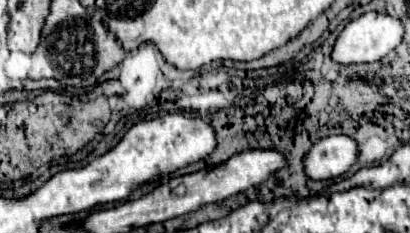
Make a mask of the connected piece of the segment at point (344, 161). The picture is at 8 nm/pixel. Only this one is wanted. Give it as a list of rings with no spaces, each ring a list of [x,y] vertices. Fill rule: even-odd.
[[[327,136],[307,152],[303,166],[309,178],[327,180],[345,174],[355,164],[357,156],[357,142],[351,136]]]

